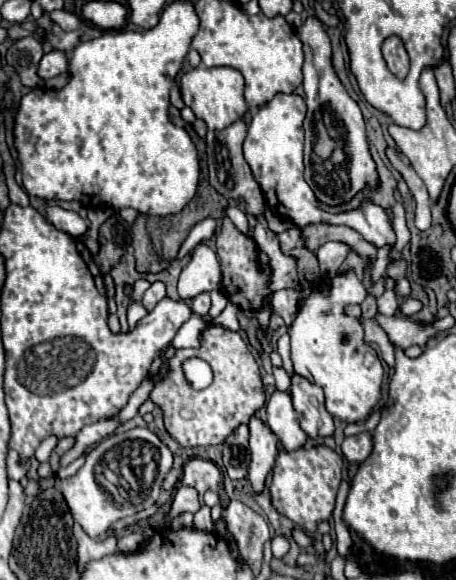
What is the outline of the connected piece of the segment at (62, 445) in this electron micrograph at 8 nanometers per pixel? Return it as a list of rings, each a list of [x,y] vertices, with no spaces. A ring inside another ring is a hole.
[[[62,438],[60,442],[58,442],[58,446],[56,446],[56,450],[54,450],[54,454],[52,454],[52,466],[54,466],[54,470],[58,468],[58,460],[60,460],[60,456],[64,454],[64,452],[68,452],[72,446],[74,446],[74,438]]]

